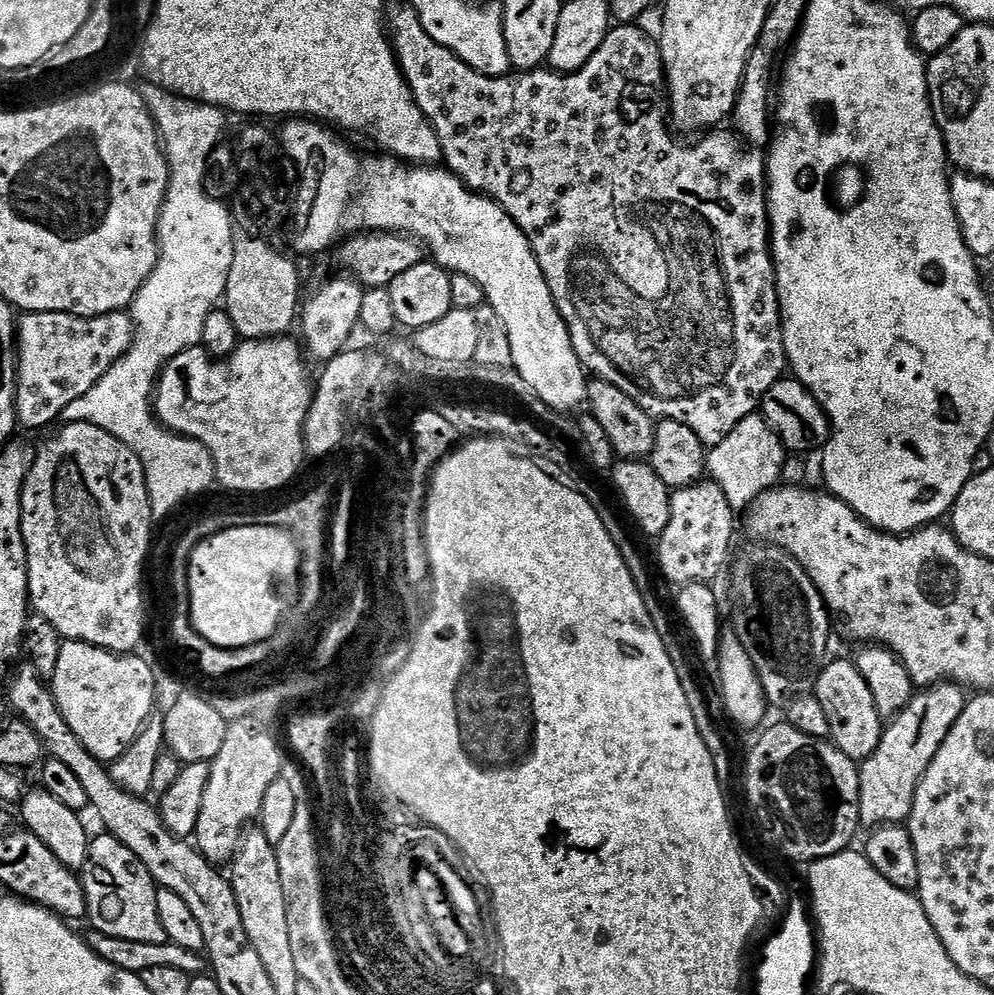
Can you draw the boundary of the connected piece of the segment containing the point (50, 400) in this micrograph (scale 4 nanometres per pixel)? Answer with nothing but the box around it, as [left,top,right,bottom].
[16,311,134,428]

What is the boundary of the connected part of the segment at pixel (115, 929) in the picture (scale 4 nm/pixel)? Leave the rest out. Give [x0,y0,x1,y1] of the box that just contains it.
[82,834,168,943]

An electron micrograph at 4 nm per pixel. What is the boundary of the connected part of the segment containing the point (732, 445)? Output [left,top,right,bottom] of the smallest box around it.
[706,415,786,510]

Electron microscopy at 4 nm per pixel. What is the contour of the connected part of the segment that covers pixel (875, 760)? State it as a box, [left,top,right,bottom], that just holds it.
[859,682,966,830]

